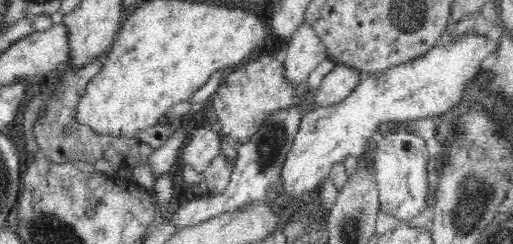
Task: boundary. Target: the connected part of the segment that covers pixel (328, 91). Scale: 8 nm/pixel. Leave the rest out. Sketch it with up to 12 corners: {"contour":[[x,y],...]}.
{"contour":[[343,64],[323,76],[314,94],[328,107],[351,94],[359,71]]}

